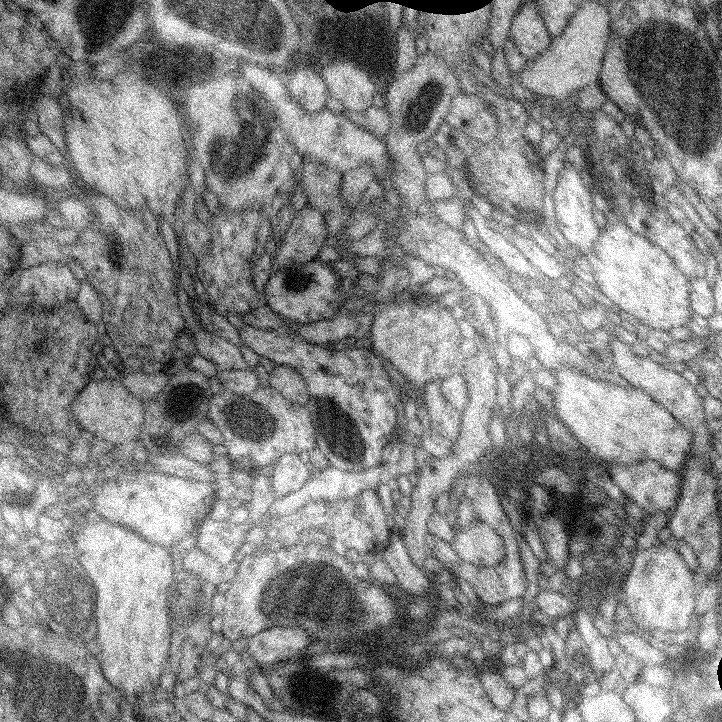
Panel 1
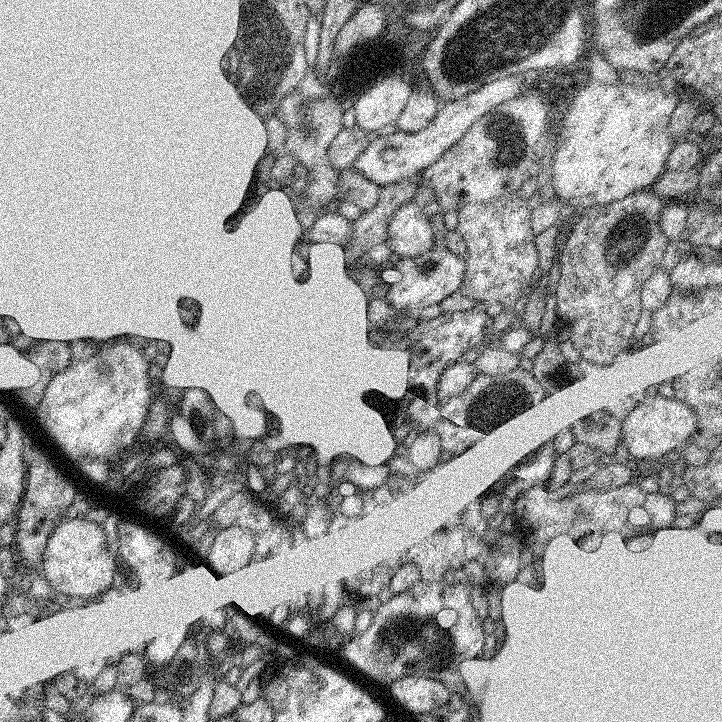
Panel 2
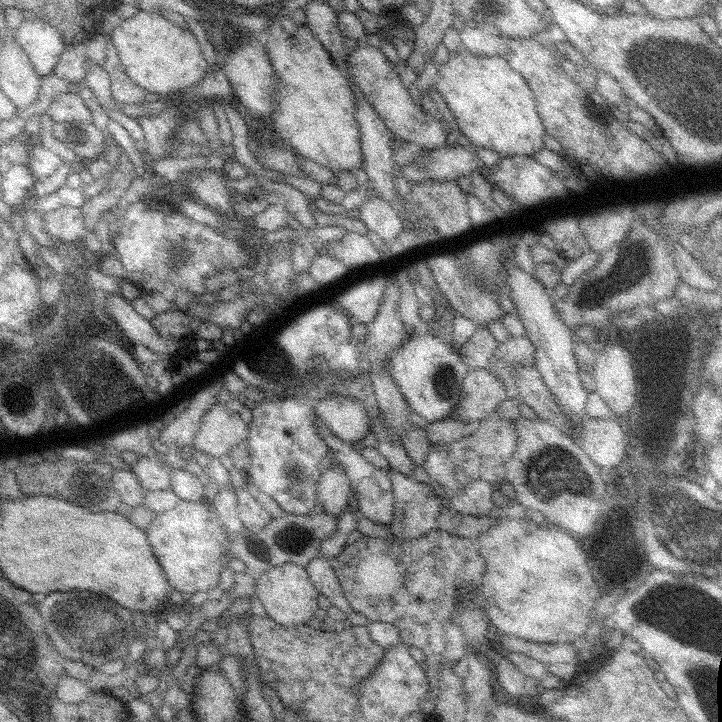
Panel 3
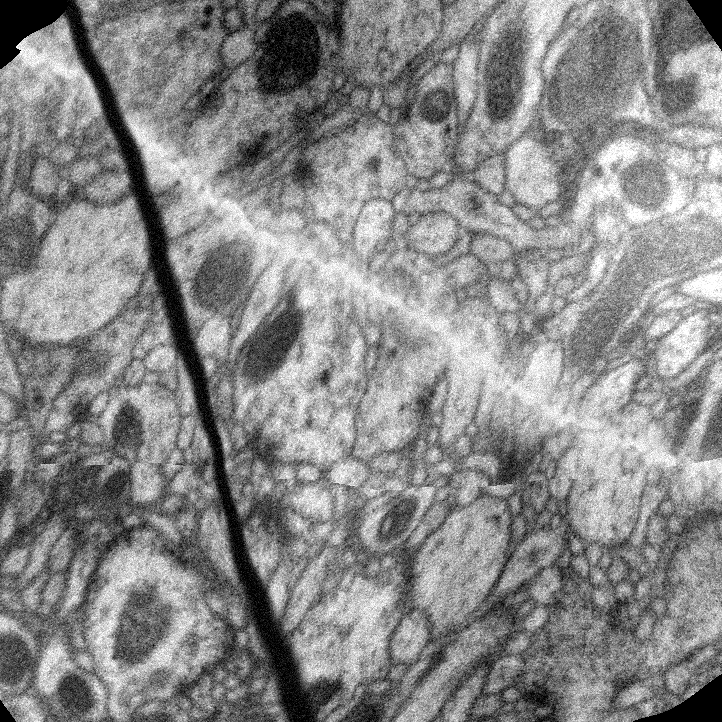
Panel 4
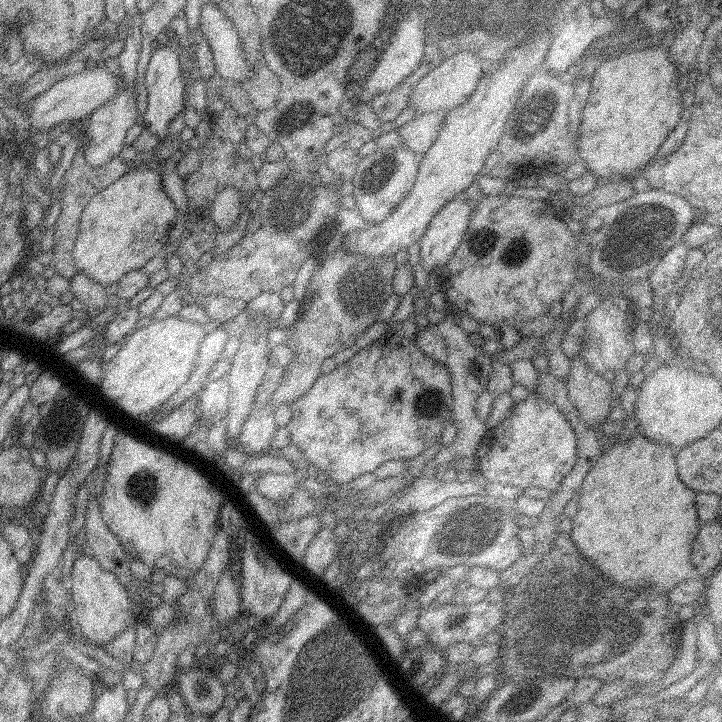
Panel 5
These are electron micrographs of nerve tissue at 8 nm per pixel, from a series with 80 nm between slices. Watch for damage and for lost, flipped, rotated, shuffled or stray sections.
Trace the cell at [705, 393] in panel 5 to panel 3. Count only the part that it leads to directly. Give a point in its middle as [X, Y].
[286, 591]

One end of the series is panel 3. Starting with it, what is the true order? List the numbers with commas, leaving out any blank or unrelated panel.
3, 1, 2, 4, 5

